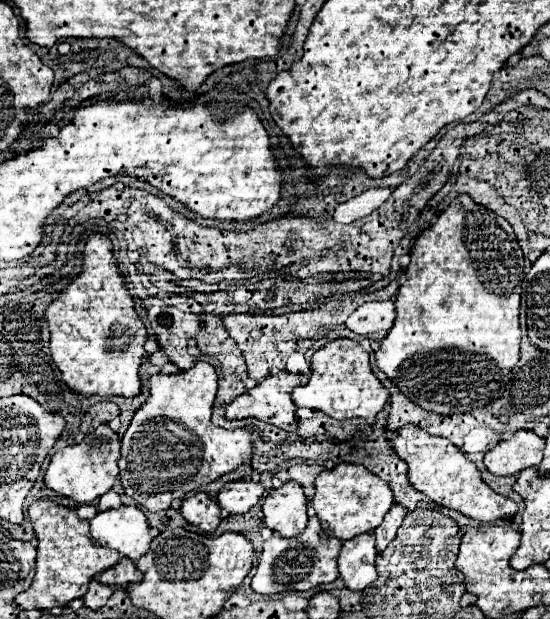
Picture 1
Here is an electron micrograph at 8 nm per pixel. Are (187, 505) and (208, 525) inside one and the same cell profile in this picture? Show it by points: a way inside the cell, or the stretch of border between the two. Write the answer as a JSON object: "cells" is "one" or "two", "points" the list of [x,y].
{"cells":"one","points":[[204,516],[206,525]]}

